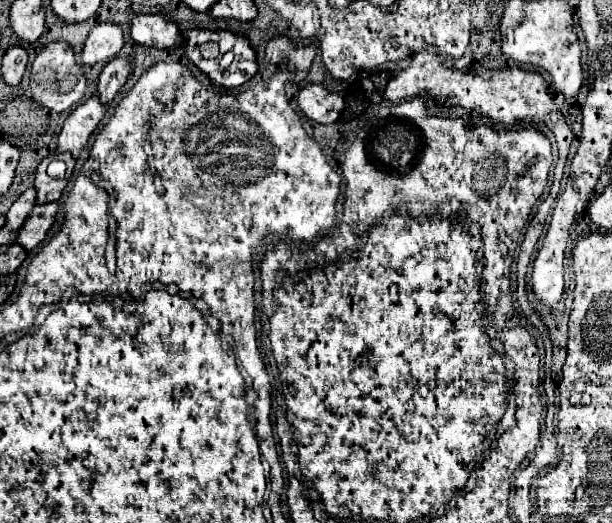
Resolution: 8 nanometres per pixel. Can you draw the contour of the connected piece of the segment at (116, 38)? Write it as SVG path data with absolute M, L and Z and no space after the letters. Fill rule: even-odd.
M100 22L96 24L84 44L82 62L96 64L112 60L124 46L124 30L116 22Z

